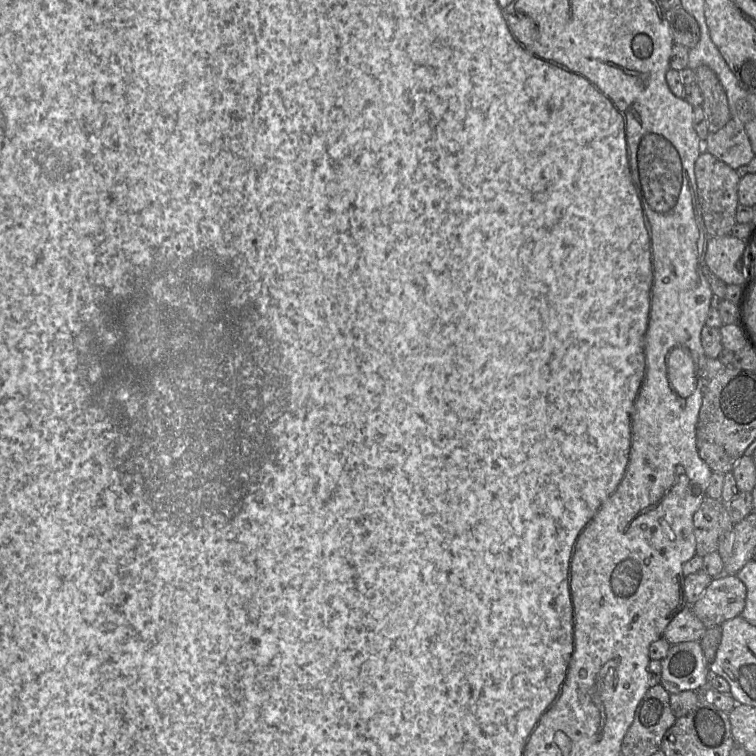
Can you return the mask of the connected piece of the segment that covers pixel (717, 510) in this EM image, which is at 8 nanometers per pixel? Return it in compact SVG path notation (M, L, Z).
M705 496L693 516L696 554L701 557L718 549L720 519L724 505L727 504L721 499Z

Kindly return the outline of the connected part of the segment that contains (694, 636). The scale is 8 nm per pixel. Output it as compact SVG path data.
M688 605L668 623L662 637L671 645L675 645L681 642L700 641L706 630Z

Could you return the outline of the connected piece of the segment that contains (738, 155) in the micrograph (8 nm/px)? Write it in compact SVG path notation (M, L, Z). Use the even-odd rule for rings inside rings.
M734 118L715 133L708 133L703 141L703 151L733 169L747 165L755 156L744 124Z

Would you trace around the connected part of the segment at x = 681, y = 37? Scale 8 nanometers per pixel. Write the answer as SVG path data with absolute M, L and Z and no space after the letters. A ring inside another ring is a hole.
M681 6L666 10L671 36L675 44L689 49L695 47L700 39L700 30L695 18Z

